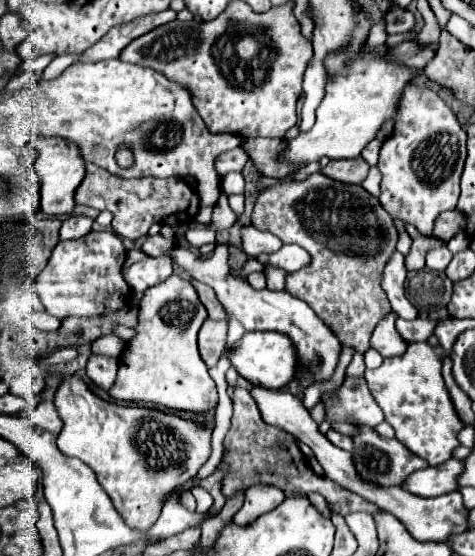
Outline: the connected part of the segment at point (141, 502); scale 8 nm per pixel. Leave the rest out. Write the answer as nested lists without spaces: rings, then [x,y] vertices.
[[[67,376],[61,382],[55,406],[63,420],[57,438],[59,450],[83,460],[97,474],[119,516],[137,532],[147,532],[157,522],[161,498],[193,478],[211,454],[213,420],[207,426],[199,426],[175,414],[111,404],[97,398],[77,376]]]

